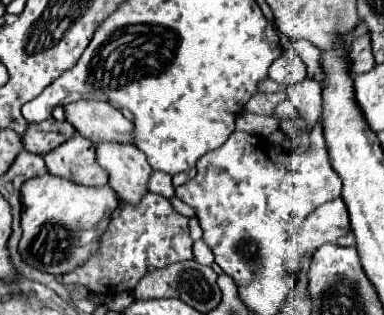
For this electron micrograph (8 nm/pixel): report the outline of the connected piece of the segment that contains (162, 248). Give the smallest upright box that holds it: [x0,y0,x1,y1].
[65,193,193,296]

